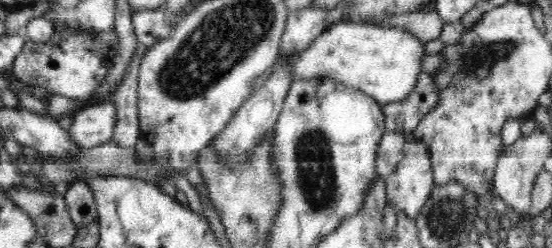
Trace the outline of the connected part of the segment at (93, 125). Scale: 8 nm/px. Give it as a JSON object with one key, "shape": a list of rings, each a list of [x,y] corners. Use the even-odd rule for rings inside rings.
{"shape":[[[99,103],[79,109],[71,118],[69,136],[81,149],[109,143],[113,137],[116,118],[113,103]]]}

